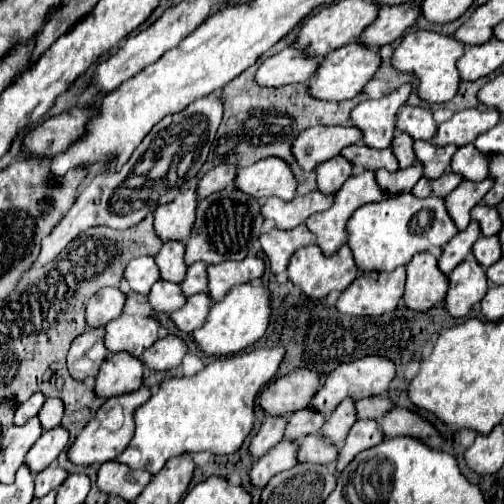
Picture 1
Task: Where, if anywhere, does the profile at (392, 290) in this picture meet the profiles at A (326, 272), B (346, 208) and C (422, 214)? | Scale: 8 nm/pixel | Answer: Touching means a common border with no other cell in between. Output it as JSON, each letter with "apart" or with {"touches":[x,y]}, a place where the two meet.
{"A":{"touches":[350,283]},"B":"apart","C":{"touches":[383,271]}}

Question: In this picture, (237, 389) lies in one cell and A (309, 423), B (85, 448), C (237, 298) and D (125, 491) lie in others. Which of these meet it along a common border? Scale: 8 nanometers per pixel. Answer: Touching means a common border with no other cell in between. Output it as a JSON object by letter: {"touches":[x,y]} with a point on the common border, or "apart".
{"A":"apart","B":{"touches":[134,424]},"C":{"touches":[232,354]},"D":{"touches":[134,468]}}

